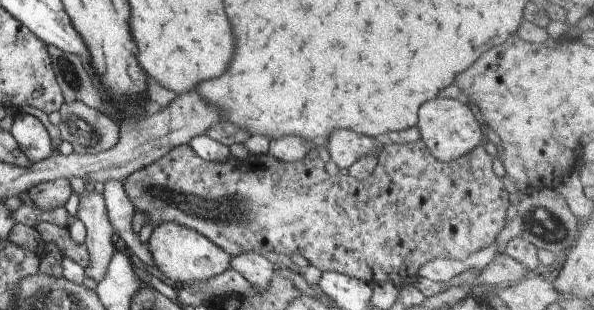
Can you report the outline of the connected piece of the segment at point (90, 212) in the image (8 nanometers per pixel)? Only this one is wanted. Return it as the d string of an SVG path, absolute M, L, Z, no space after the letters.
M85 189L81 196L79 196L79 204L76 210L77 219L84 223L86 229L86 236L84 244L88 253L87 266L83 268L84 276L93 279L95 283L100 282L107 273L107 266L111 259L111 251L113 251L112 241L115 234L113 227L108 220L106 207L101 197L101 194L93 190L88 193Z

